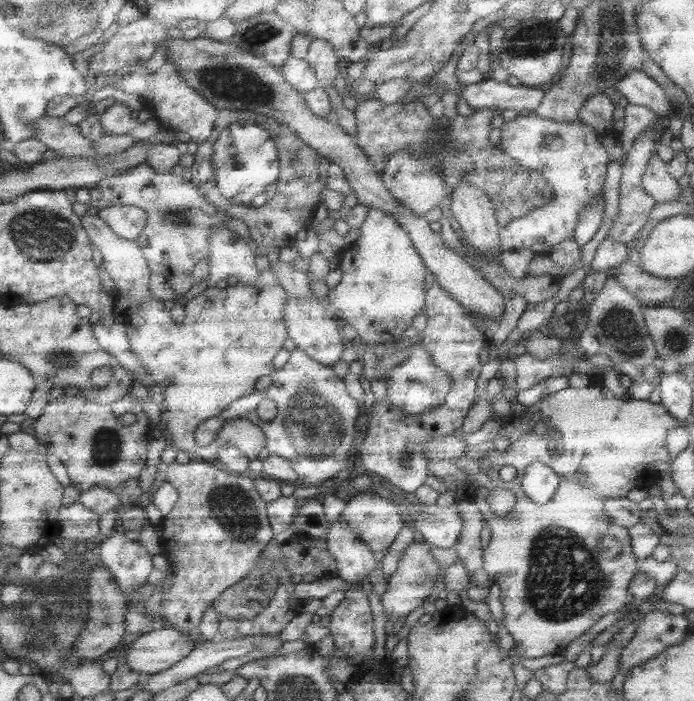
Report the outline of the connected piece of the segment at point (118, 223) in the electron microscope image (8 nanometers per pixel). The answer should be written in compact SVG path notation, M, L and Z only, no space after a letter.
M108 206L95 213L126 240L137 241L149 224L148 212L137 206Z

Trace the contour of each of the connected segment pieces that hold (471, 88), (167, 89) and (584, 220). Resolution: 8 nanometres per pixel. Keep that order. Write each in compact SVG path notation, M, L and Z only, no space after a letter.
M483 80L478 84L463 85L459 99L472 109L515 110L518 114L533 113L540 106L545 88L526 87L508 82Z
M167 63L156 74L150 74L142 68L131 74L116 73L109 82L116 88L120 88L130 94L138 94L154 107L154 116L158 122L164 122L164 126L173 128L174 131L187 133L194 143L206 143L217 131L217 122L220 109L210 102L199 90L188 84L180 76L180 68Z
M600 191L597 197L594 197L585 207L581 208L573 232L574 240L576 240L578 246L582 247L586 242L590 242L592 236L602 226L604 202L606 200L602 191Z

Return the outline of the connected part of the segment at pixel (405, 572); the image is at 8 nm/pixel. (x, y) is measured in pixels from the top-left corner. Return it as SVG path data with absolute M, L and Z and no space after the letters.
M420 539L410 544L400 556L397 569L391 574L386 591L381 595L381 606L386 621L407 617L416 608L420 606L426 607L424 601L431 594L439 569L438 563L430 553L428 545Z

